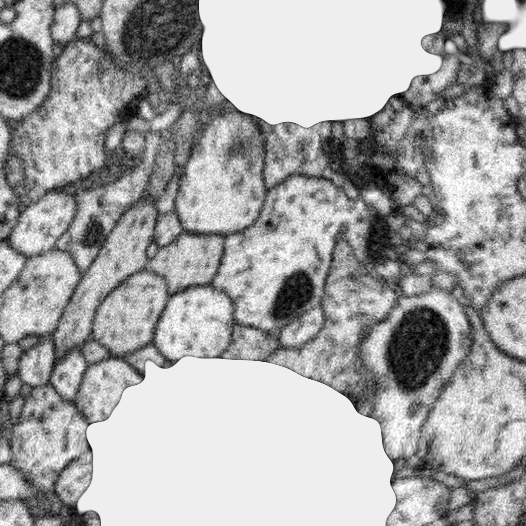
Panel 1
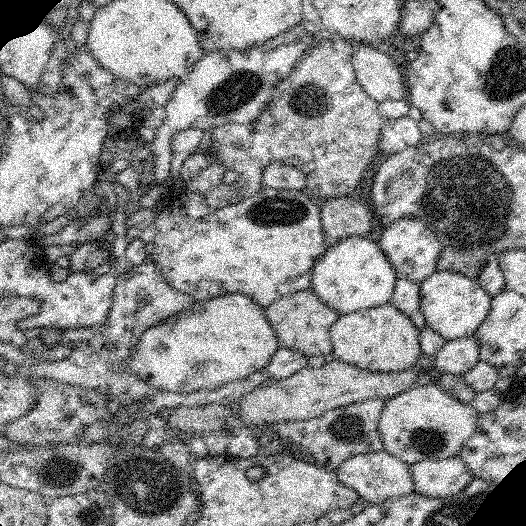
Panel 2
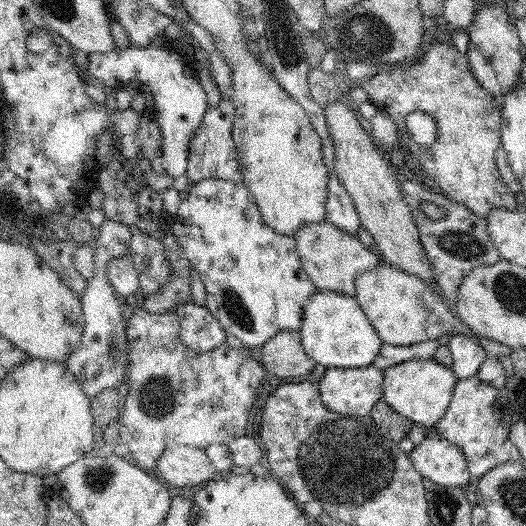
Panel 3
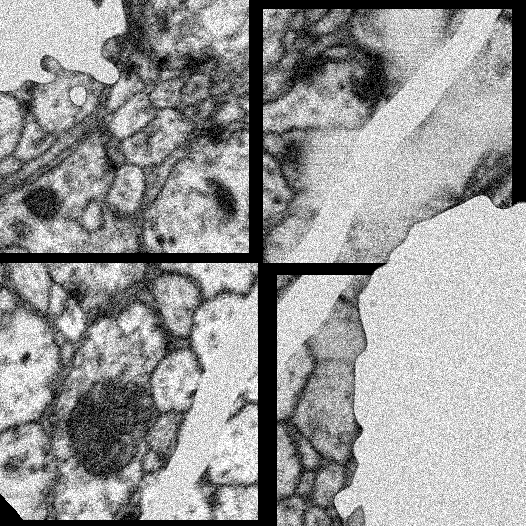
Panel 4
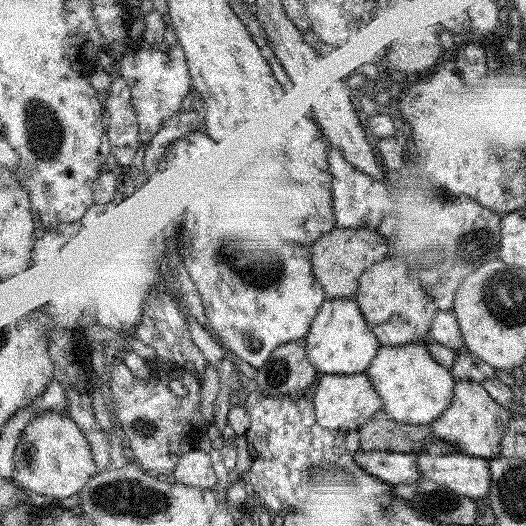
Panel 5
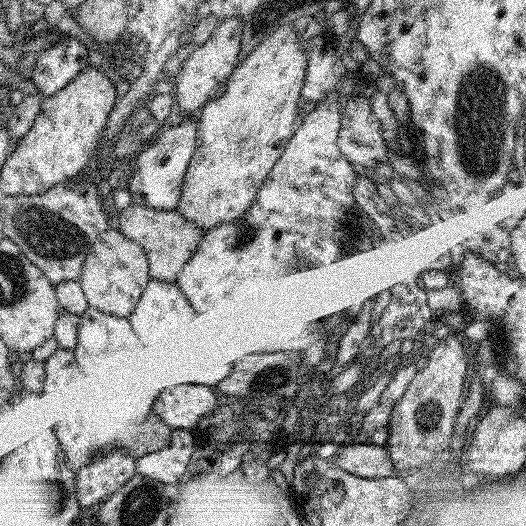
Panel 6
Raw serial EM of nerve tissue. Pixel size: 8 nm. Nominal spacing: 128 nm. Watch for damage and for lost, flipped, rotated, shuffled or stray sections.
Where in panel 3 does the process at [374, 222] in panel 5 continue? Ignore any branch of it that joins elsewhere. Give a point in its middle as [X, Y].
[342, 211]

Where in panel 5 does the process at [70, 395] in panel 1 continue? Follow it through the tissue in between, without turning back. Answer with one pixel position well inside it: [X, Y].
[446, 330]

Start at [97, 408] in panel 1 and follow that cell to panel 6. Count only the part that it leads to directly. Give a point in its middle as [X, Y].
[106, 350]

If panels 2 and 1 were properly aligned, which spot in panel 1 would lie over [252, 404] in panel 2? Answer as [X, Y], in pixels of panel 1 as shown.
[163, 170]

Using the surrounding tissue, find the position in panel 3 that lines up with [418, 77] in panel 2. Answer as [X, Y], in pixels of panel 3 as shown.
[217, 498]

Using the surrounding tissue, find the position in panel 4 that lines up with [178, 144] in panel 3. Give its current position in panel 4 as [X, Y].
[288, 121]

